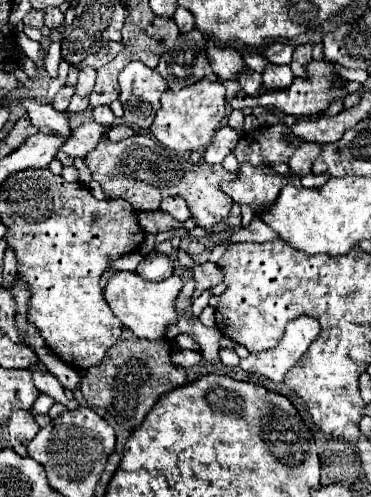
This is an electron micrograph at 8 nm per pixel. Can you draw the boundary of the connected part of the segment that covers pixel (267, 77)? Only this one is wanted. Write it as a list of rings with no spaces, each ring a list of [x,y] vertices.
[[[266,64],[262,72],[262,84],[266,88],[288,88],[294,80],[294,74],[290,66],[276,66],[276,64]]]

